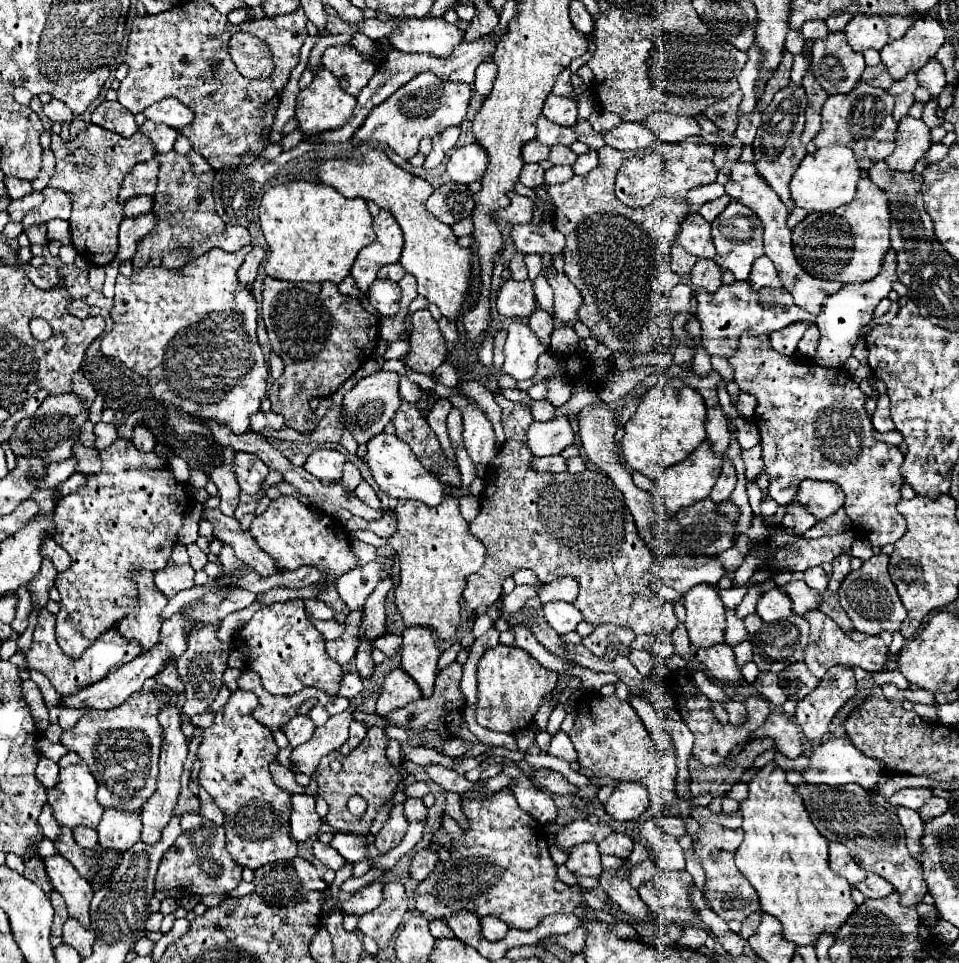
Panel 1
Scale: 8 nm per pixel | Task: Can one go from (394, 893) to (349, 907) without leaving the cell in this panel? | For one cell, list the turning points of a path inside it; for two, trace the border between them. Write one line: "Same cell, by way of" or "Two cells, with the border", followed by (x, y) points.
Two cells, with the border (360, 916), (366, 915), (369, 911), (381, 905), (384, 899), (386, 884)

